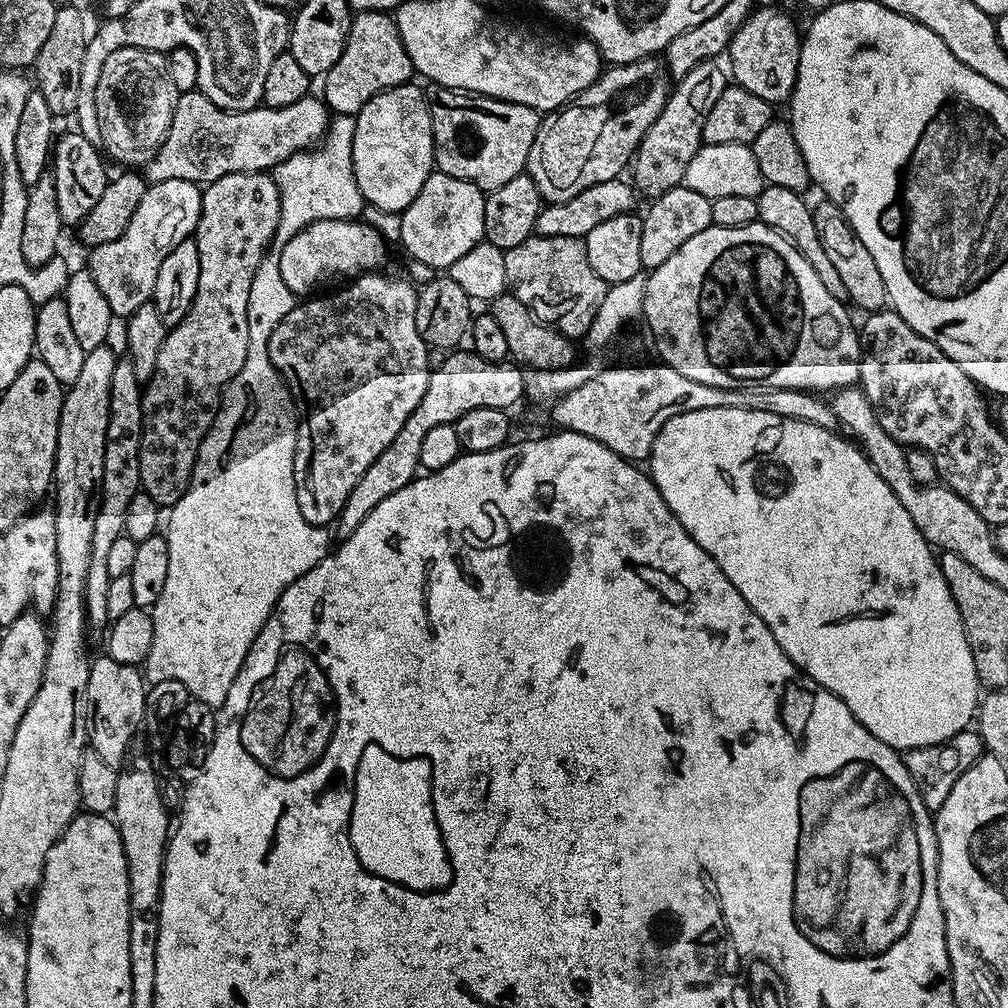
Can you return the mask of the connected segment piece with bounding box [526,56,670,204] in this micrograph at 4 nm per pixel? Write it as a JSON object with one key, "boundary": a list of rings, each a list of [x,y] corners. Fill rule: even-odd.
{"boundary":[[[646,56],[629,64],[608,66],[601,71],[590,87],[582,90],[579,96],[568,101],[563,108],[549,112],[541,119],[540,129],[536,131],[534,146],[530,146],[527,175],[532,177],[534,186],[538,186],[541,201],[557,204],[574,198],[574,194],[582,194],[582,190],[590,190],[598,182],[610,182],[621,175],[620,172],[629,167],[636,155],[640,140],[650,130],[650,126],[662,114],[670,95],[670,77],[663,59]]]}

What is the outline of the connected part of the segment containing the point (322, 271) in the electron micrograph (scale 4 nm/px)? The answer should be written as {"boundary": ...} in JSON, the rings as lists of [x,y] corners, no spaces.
{"boundary":[[[319,220],[306,226],[290,242],[280,249],[280,265],[282,266],[282,282],[290,286],[293,296],[304,298],[311,288],[332,280],[335,276],[355,278],[369,270],[376,270],[388,256],[388,248],[376,228],[368,224],[360,224],[354,220]]]}

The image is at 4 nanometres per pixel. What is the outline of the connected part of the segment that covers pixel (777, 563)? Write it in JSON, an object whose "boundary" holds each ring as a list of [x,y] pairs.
{"boundary":[[[694,410],[690,414],[678,414],[662,426],[652,443],[651,464],[652,481],[690,538],[694,538],[694,542],[698,542],[698,546],[702,546],[702,550],[718,562],[722,574],[734,582],[734,590],[738,590],[754,614],[770,626],[770,634],[778,638],[778,646],[782,646],[784,653],[810,679],[846,702],[854,718],[858,718],[858,722],[862,722],[874,738],[897,750],[921,748],[946,742],[946,738],[954,738],[954,734],[965,731],[971,720],[973,723],[982,696],[980,679],[976,676],[974,658],[966,642],[958,606],[950,594],[950,586],[946,586],[946,578],[942,578],[937,553],[918,526],[914,526],[914,518],[906,514],[906,506],[898,502],[894,490],[882,482],[878,470],[874,470],[872,463],[851,439],[837,431],[822,430],[822,426],[810,426],[810,422],[778,418],[778,414],[762,414],[762,410]]]}

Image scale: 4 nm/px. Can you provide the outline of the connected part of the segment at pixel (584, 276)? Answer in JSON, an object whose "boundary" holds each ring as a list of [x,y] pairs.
{"boundary":[[[532,235],[526,242],[518,242],[518,246],[507,249],[506,282],[507,291],[518,302],[528,307],[528,311],[540,321],[556,329],[569,338],[587,337],[590,326],[594,322],[594,314],[598,314],[598,306],[602,306],[602,298],[606,298],[609,284],[598,274],[594,274],[594,266],[590,266],[590,258],[586,258],[583,239],[562,238],[561,236]]]}

